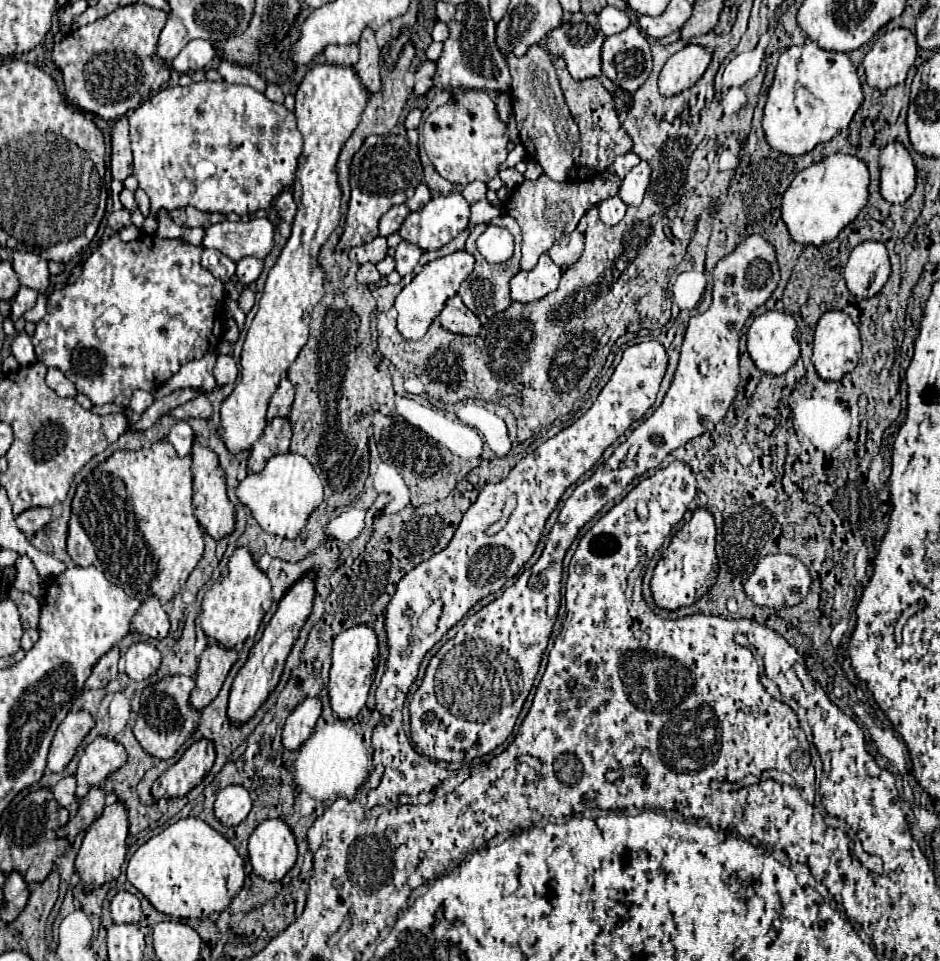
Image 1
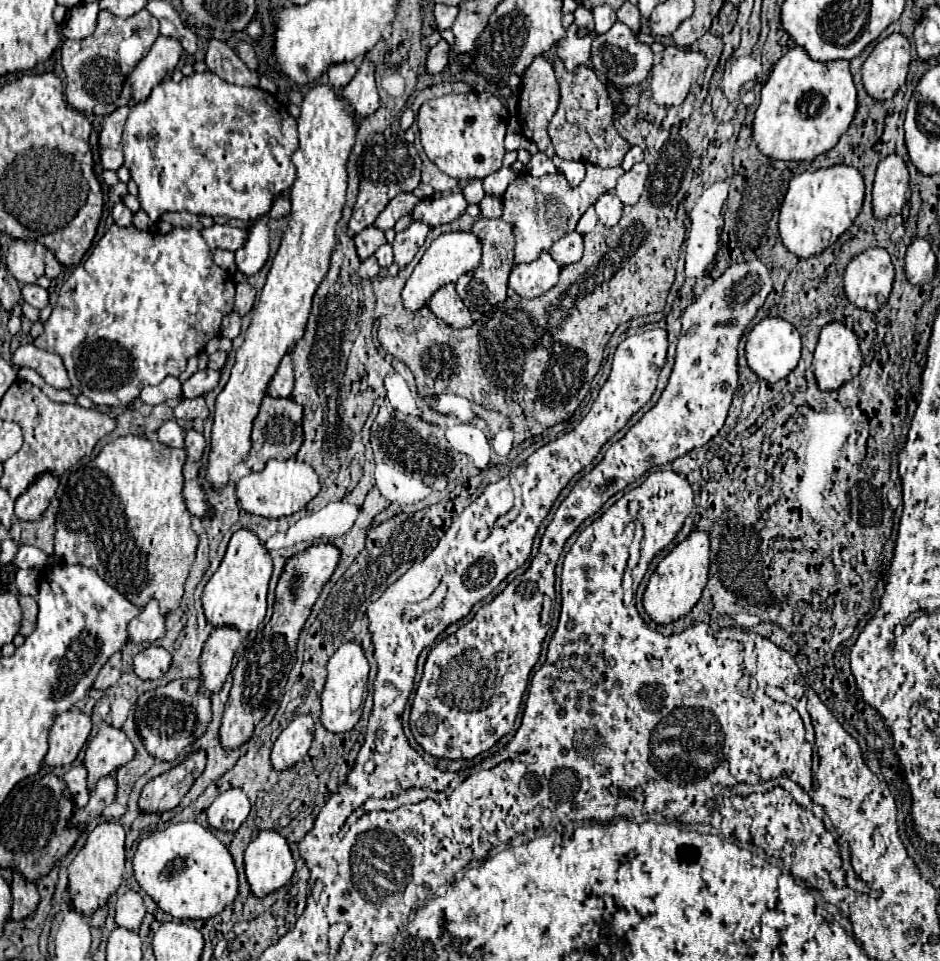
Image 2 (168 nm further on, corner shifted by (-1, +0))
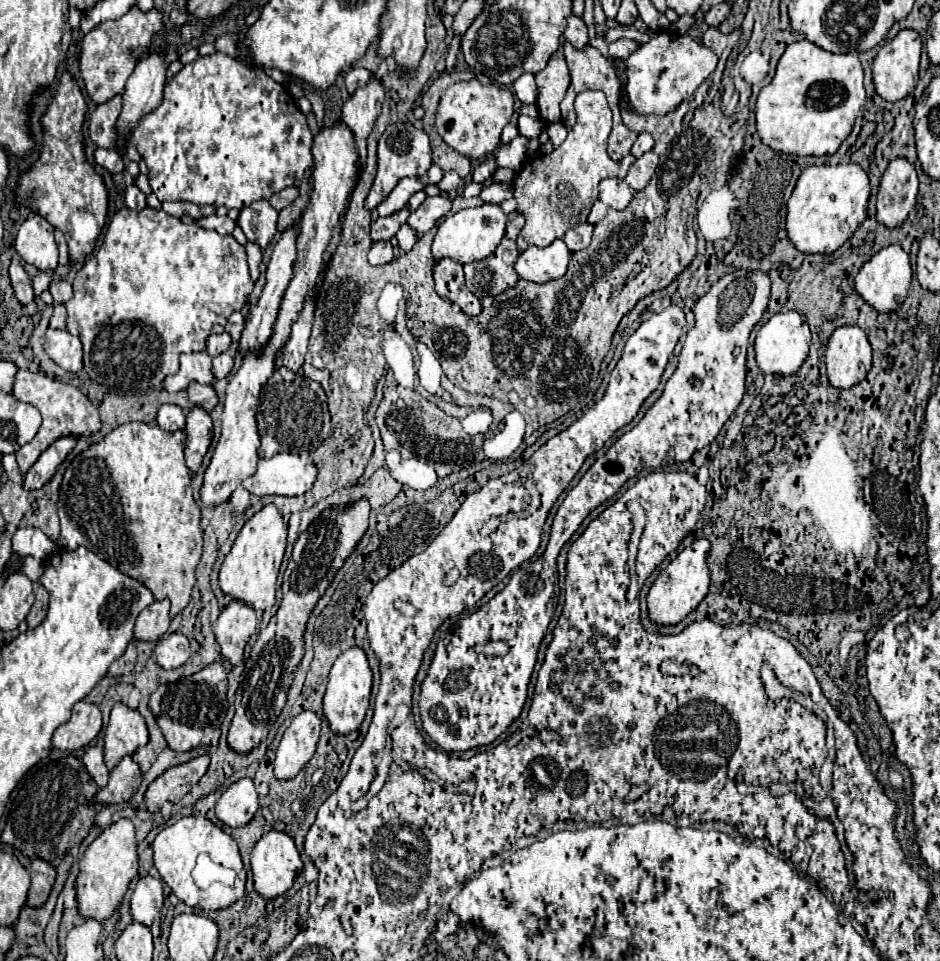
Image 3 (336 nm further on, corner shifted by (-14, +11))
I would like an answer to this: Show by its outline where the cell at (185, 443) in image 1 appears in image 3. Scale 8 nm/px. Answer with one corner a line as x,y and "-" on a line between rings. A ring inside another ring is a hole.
162,404
158,408
158,414
156,414
156,424
166,432
184,430
184,412
182,412
182,408
178,408
174,404

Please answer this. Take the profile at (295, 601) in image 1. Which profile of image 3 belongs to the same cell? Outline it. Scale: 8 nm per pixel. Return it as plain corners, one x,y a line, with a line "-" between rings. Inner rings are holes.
360,498
346,508
326,508
306,532
302,532
294,544
292,560
284,572
282,584
282,602
276,616
270,620
268,628
260,632
246,668
240,676
240,686
236,690
236,714
228,730
228,746
240,754
254,750
270,732
274,720
286,704
286,694
292,684
294,672
304,656
304,628
312,608
318,598
326,592
328,584
352,554
360,538
368,528
370,504
366,498

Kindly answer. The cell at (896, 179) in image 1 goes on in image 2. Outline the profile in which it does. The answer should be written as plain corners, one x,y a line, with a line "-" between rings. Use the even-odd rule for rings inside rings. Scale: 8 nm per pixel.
891,153
877,165
873,183
873,213
875,217
889,217
901,213
907,203
909,171
905,161

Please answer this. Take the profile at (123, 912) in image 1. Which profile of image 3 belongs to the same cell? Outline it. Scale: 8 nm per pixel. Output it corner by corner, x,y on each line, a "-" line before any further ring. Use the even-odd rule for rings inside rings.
152,876
140,878
132,892
132,900
130,900
130,910
132,910
134,922
152,926
152,922
158,918
158,914
162,910
162,904
164,904
162,882

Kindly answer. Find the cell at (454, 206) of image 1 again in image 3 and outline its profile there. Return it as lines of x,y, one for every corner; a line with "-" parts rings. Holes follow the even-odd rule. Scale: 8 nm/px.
516,136
508,146
500,146
496,156
506,156
506,162
502,160
500,164
500,158
498,158
498,166
506,166
506,168
512,168
512,170
518,170
522,166
522,162
526,160
524,152
526,152
526,146
528,146
528,138
524,136

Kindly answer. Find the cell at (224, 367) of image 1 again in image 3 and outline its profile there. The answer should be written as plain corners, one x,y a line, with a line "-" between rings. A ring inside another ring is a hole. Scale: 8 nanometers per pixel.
222,332
222,334
210,334
206,340
206,352
210,356
218,356
220,352
226,352
230,348
230,334

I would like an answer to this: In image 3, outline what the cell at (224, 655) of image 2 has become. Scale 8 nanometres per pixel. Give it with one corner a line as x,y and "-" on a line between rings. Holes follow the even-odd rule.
232,600
214,622
216,642
220,644
222,656
232,666
242,662
244,648
248,644
248,638
254,634
256,624
258,624
258,618
254,608
242,600

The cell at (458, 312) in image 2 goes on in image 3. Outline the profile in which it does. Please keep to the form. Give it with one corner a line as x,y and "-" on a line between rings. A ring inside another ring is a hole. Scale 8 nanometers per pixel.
442,258
434,262
434,282
436,282
436,292
442,298
448,298
450,302
458,304
462,312
470,316
478,316
482,312
480,300
464,286
462,264
450,258

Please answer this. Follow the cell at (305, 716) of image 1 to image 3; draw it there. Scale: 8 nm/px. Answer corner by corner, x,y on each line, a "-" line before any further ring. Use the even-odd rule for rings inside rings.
306,710
298,714
286,728
274,760
274,776
278,780
294,778
314,756
320,738
320,718

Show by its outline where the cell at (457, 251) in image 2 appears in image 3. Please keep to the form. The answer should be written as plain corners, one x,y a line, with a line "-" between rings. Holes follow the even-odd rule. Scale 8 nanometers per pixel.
482,204
482,206
474,206
474,208
460,210
456,214
450,214
440,222
438,232
434,236
434,242
432,242
434,260
448,256
460,264
468,264
468,262
488,258
500,244
504,230
506,230
506,214
500,208
500,204

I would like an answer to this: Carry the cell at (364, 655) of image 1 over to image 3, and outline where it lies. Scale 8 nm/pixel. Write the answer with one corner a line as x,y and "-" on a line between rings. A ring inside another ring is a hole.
354,646
342,652
330,670
324,704
322,704
324,718
328,720
328,726
334,734
350,734
362,724
370,702
370,688
372,688
372,670
368,666
368,658
364,650

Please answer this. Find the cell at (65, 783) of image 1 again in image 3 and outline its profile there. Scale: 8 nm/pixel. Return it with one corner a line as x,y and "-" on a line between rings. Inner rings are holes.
92,746
92,748
88,748
86,750
86,754
82,756
82,762
84,762
84,766
88,768
88,772
90,772
90,776
96,780
96,784
100,786
100,788
104,788
106,784
108,784
108,768
106,768
106,764
104,764
104,752
102,752
102,748
100,746

